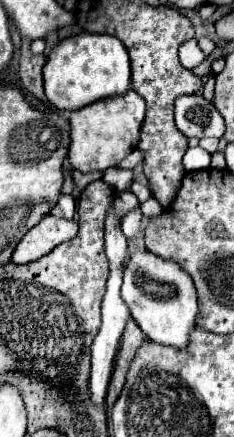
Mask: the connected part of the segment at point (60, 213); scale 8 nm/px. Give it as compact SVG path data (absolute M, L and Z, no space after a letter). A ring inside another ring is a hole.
M59 195L59 201L55 201L51 213L57 215L57 217L73 219L73 213L75 213L75 199L73 199L71 195Z

